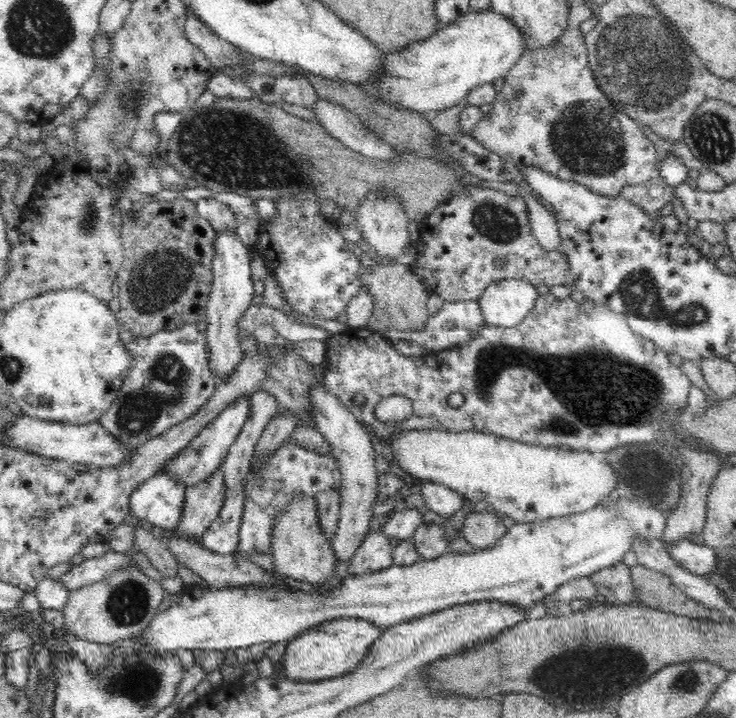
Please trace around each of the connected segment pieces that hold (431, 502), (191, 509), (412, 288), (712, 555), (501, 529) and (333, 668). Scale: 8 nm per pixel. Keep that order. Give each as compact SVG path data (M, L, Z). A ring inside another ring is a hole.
M424 482L421 495L425 504L430 507L431 517L439 521L448 521L452 518L463 508L463 501L466 500L447 486L431 482Z
M221 469L216 470L203 484L188 487L182 520L175 527L174 534L198 540L218 518L226 500L225 493Z
M403 260L397 263L381 262L369 273L363 267L360 270L360 276L363 285L369 288L374 304L374 311L366 326L368 329L380 333L390 328L395 328L400 332L424 330L431 316L427 303L430 293L419 280L419 276L414 274L410 264L404 263Z
M688 539L680 541L674 545L666 543L670 555L681 565L680 567L703 577L716 568L718 558L714 548L694 544Z
M492 509L467 514L461 534L476 550L488 549L507 533L503 518Z
M342 618L318 624L318 626L300 633L289 641L283 654L283 668L286 675L283 678L298 682L314 682L342 676L354 670L360 664L370 645L383 633L383 630L367 624L363 619Z

